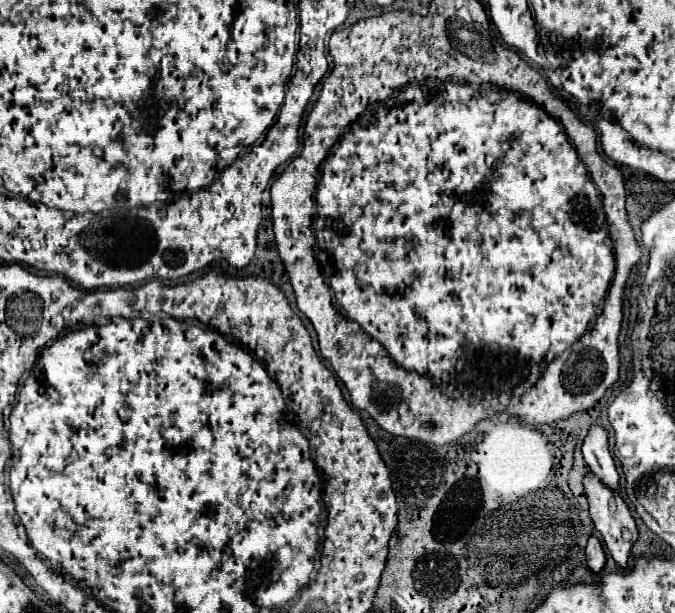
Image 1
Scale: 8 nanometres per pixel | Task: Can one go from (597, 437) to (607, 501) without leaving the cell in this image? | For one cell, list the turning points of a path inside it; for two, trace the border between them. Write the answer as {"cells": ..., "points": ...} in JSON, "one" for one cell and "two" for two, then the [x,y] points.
{"cells":"two","points":[[587,468],[591,468],[592,472],[604,484],[612,487],[612,490],[619,491]]}

